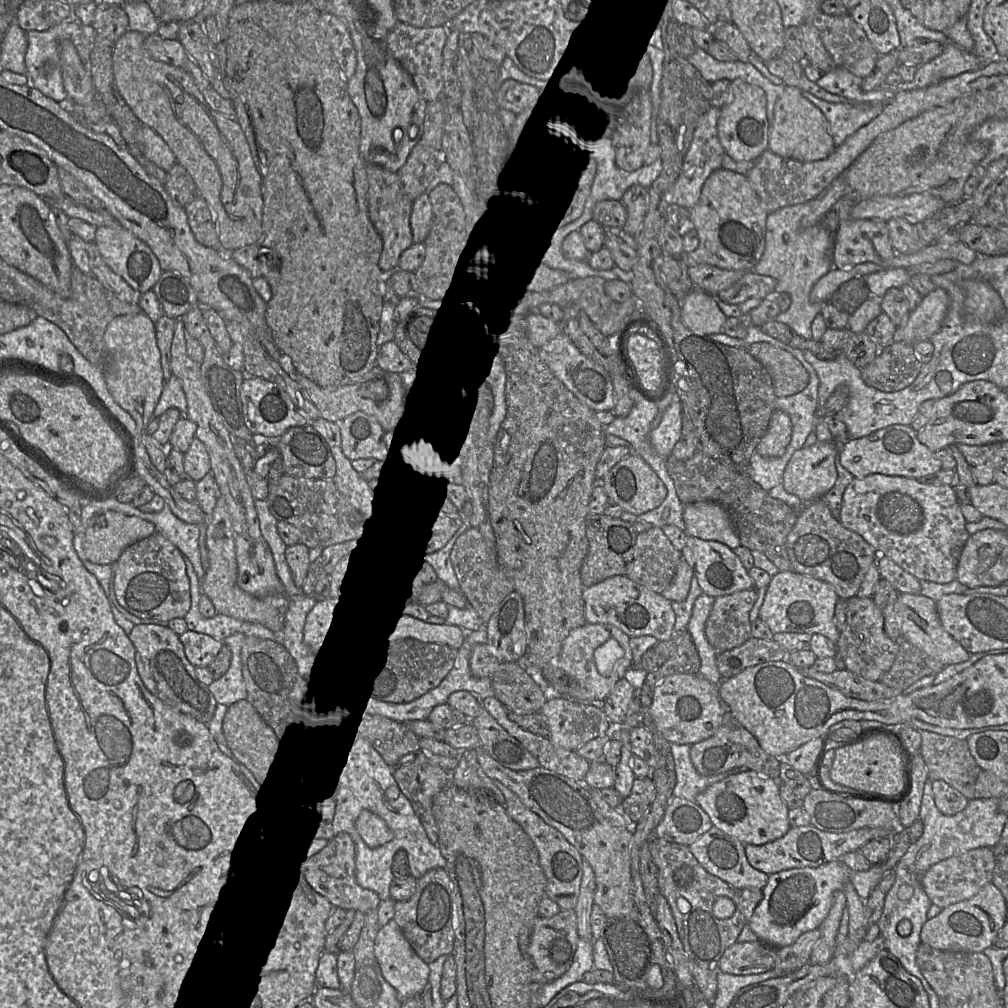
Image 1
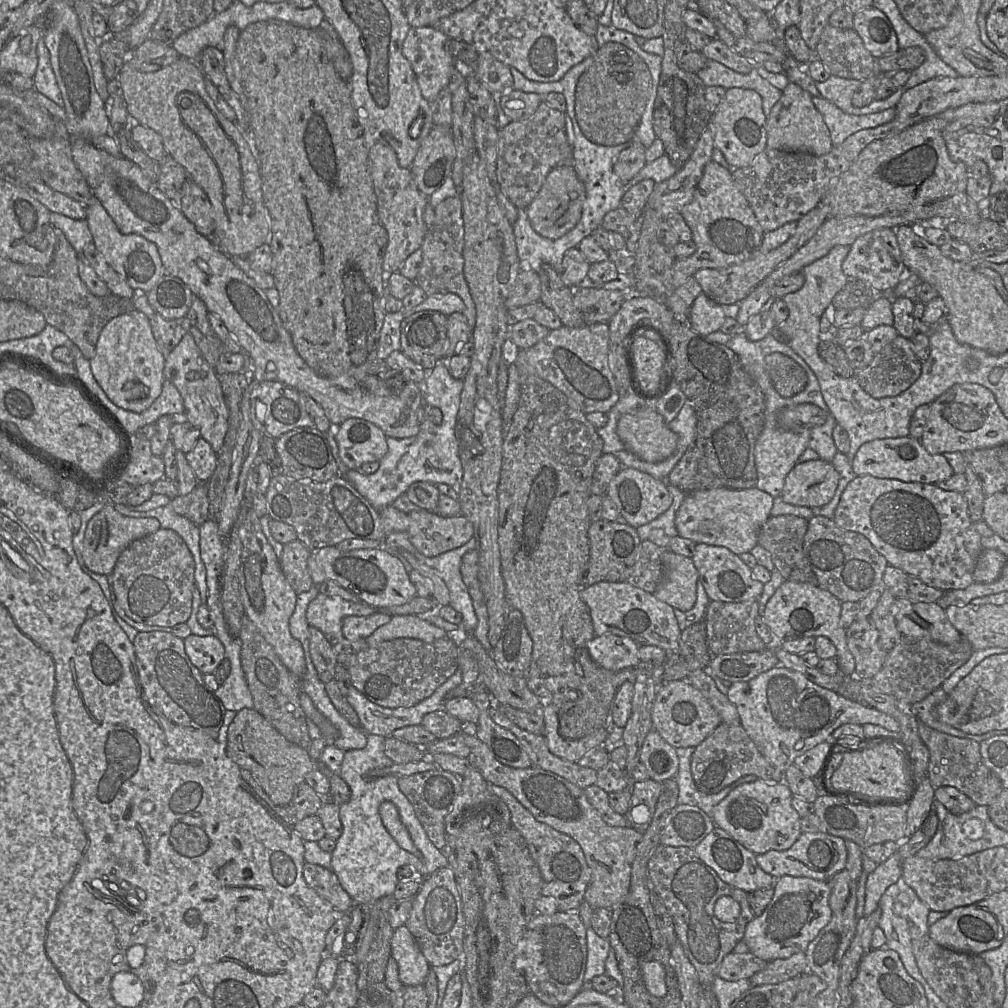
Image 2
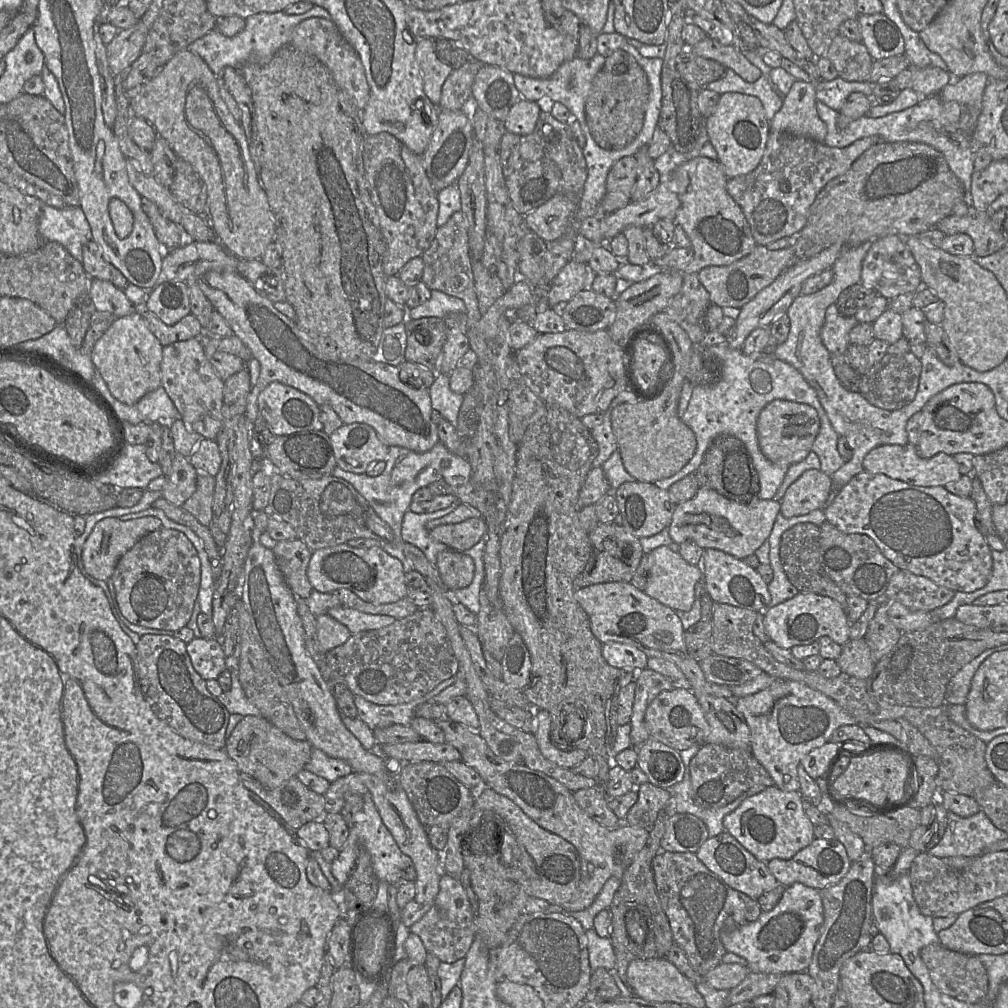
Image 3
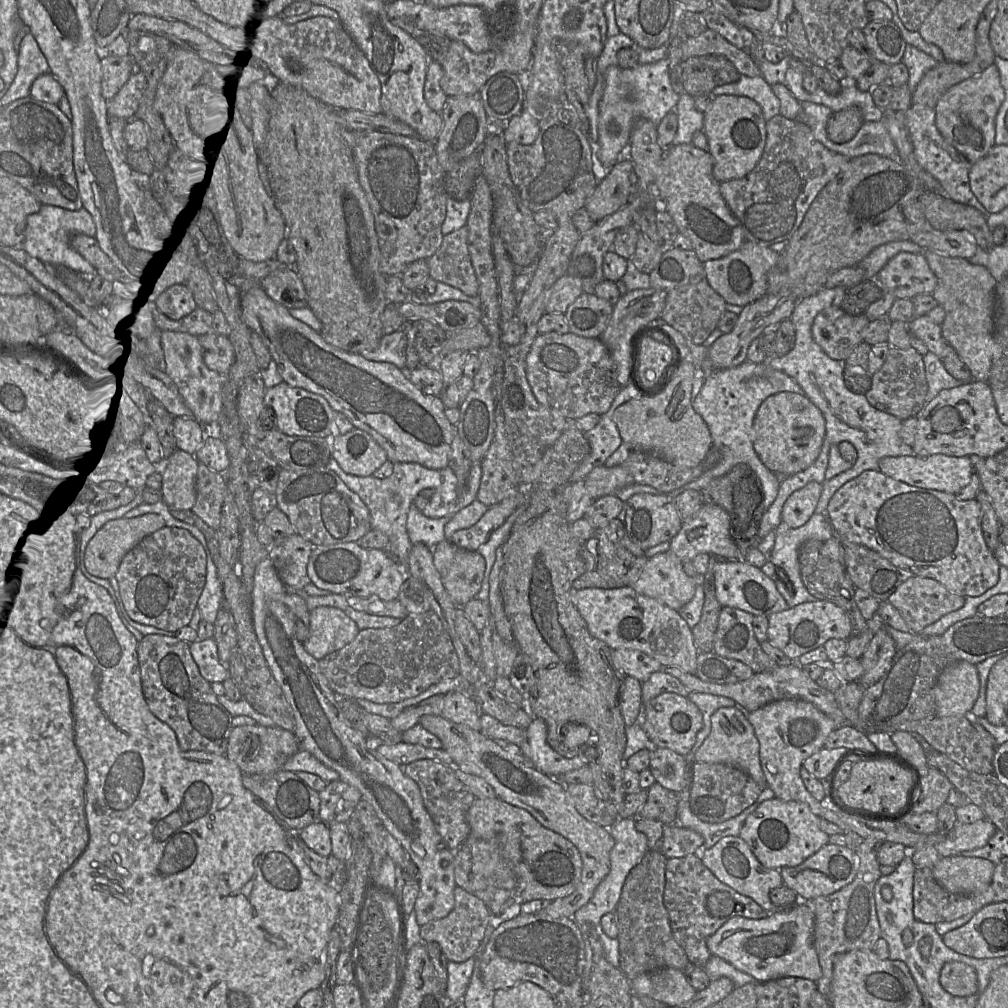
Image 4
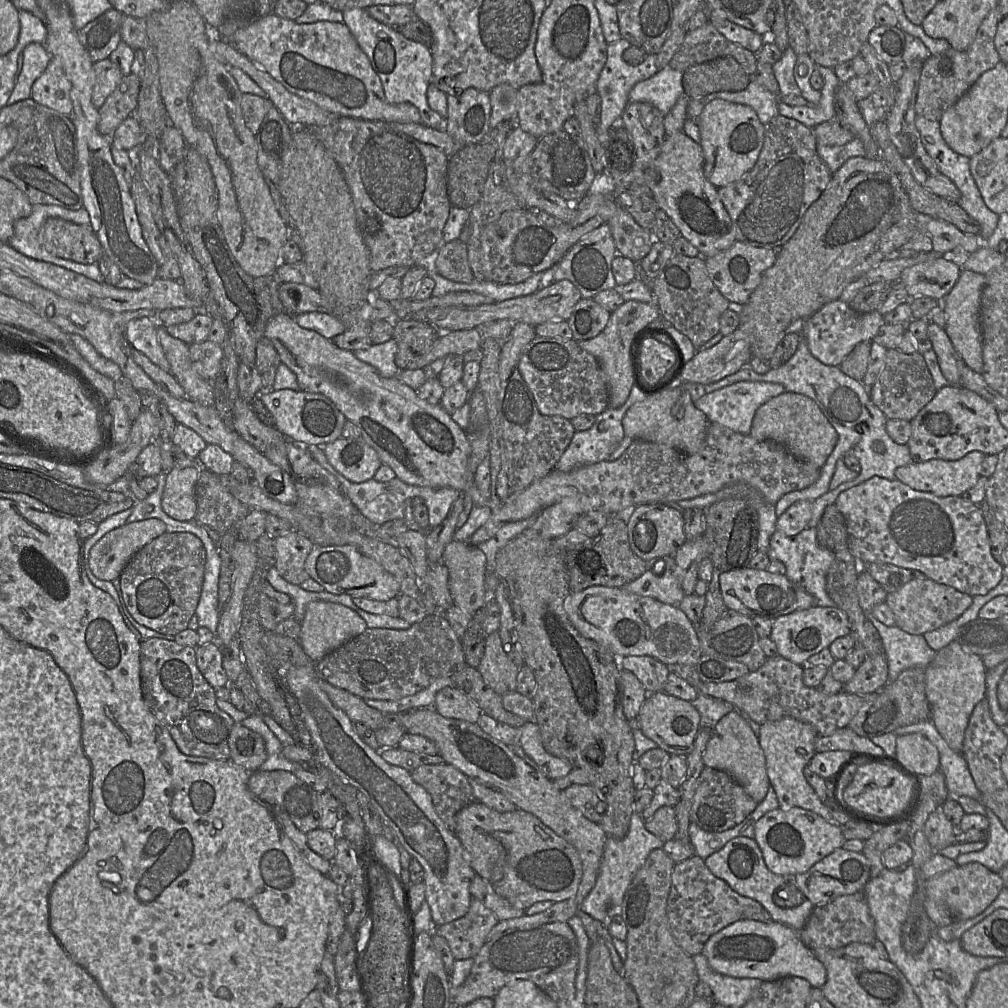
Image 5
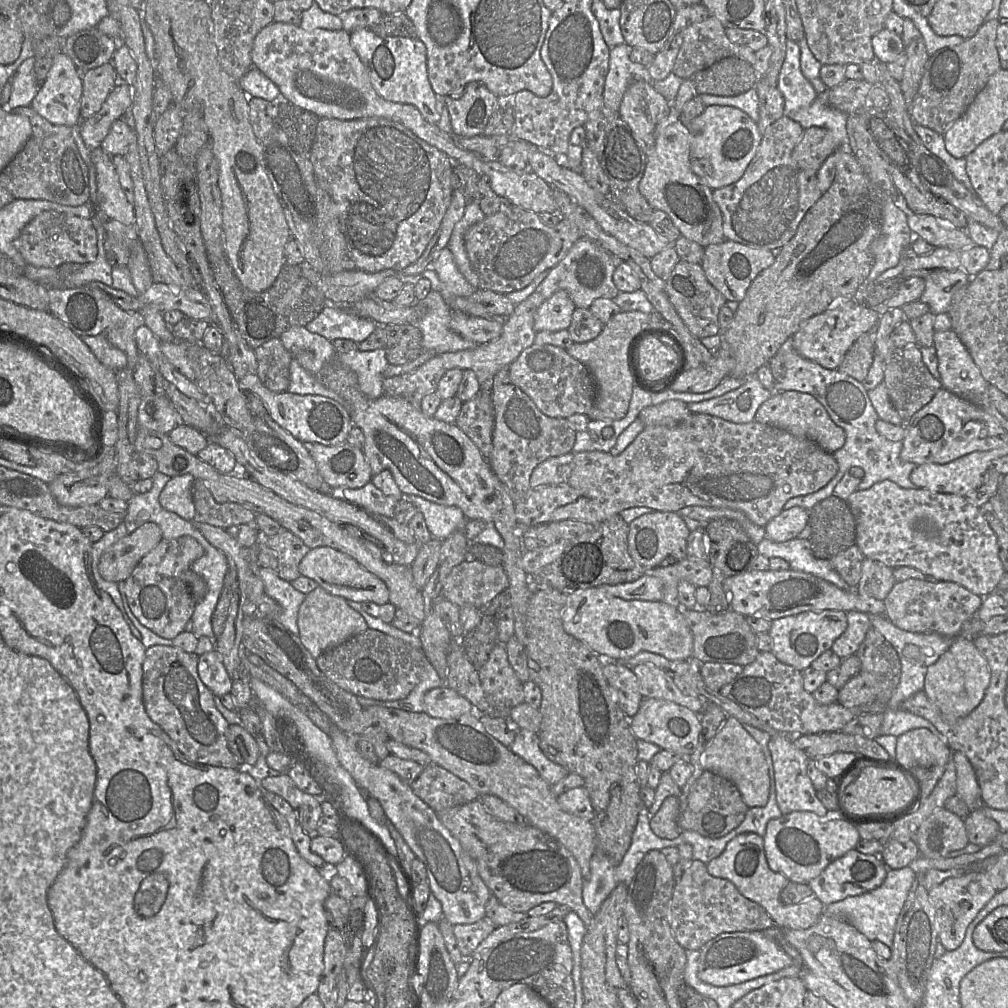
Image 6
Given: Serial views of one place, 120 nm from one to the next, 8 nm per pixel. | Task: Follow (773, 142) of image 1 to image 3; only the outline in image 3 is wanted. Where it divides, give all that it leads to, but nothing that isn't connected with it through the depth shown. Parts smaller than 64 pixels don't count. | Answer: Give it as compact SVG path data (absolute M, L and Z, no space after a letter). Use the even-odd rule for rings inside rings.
M796 80L790 91L783 96L781 108L769 122L770 131L786 132L797 136L811 138L818 142L824 142L827 134L827 126L818 115L816 100L815 84L812 82Z

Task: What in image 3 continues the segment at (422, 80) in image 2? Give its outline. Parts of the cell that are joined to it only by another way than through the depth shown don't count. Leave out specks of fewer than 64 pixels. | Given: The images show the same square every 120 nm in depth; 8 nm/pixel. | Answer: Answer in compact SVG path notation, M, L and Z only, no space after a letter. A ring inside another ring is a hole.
M430 38L417 39L415 57L422 74L424 93L438 106L442 86L454 68L437 57L434 40Z

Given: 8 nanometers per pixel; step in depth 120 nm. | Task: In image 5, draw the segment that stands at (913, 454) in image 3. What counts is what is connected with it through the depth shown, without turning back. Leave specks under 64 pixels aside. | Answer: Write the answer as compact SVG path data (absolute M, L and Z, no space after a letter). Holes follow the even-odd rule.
M972 451L956 461L932 459L925 462L913 462L898 467L895 471L896 478L912 489L930 492L940 497L961 496L962 493L972 488L980 477L980 466L986 454Z

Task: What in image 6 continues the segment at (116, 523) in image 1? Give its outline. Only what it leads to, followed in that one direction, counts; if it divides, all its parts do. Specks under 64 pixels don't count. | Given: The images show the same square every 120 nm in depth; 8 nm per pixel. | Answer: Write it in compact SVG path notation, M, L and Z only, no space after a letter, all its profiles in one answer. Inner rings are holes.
M152 522L123 537L101 556L98 570L108 582L125 581L141 559L163 539L160 527Z

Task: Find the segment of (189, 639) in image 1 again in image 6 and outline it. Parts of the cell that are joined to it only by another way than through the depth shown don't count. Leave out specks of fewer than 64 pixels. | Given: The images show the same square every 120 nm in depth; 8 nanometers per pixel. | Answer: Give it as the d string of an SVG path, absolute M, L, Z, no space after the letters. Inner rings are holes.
M216 649L198 657L197 671L203 684L214 696L222 697L230 693L232 679L222 662L222 656Z

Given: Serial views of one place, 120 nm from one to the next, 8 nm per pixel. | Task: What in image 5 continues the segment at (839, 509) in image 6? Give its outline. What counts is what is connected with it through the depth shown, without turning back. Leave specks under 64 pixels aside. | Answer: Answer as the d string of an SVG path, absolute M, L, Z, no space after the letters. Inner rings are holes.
M835 503L825 508L816 527L817 540L823 548L833 552L848 548L847 523Z

